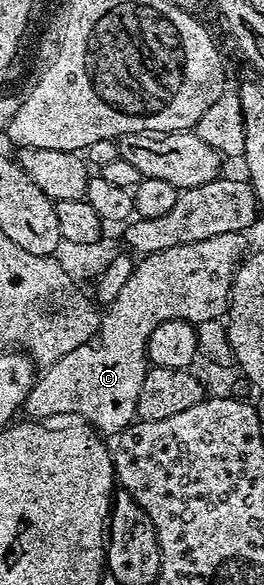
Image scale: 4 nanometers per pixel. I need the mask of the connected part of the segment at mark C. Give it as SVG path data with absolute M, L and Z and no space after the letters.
M239 232L218 234L202 242L186 242L182 246L170 246L170 250L158 250L154 254L136 260L134 274L126 281L126 287L112 304L103 309L100 329L92 339L82 346L70 350L58 362L45 367L37 375L30 394L24 400L22 409L25 417L36 422L47 421L47 416L81 416L85 425L91 426L97 433L112 432L119 434L137 419L136 403L141 393L143 379L149 370L148 343L154 329L162 322L188 320L191 324L205 324L211 320L220 320L228 311L228 302L232 295L232 275L245 259L245 237Z

